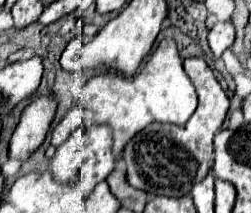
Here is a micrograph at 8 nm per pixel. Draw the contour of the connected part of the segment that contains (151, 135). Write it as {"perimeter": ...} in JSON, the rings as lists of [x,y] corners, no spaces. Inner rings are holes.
{"perimeter":[[[200,57],[184,59],[184,71],[196,87],[198,93],[198,109],[184,125],[170,125],[170,123],[152,123],[144,131],[136,133],[132,141],[124,147],[122,161],[126,165],[128,185],[134,189],[144,189],[148,195],[166,195],[166,197],[180,197],[188,195],[192,185],[200,183],[212,163],[214,155],[214,135],[224,123],[228,113],[230,101],[228,95],[222,91],[218,79],[214,77],[212,69]]]}

